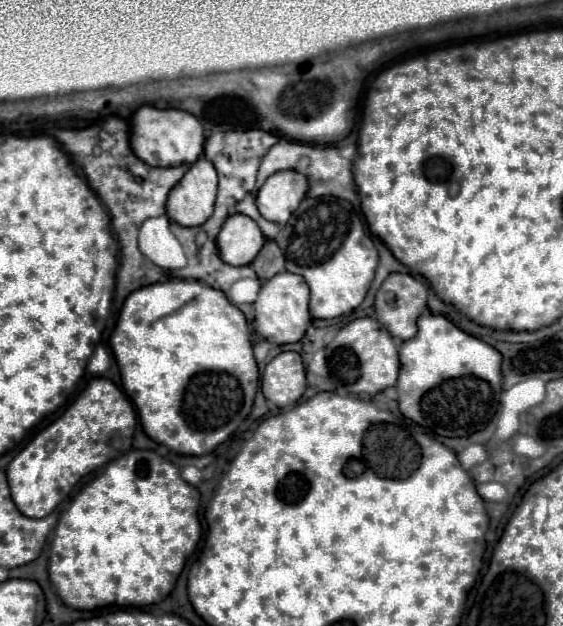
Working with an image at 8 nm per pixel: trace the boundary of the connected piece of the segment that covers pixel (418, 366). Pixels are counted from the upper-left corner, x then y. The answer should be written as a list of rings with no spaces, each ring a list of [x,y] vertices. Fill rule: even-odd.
[[[422,315],[422,317],[418,319],[418,333],[416,333],[416,337],[404,341],[402,347],[400,347],[399,363],[400,368],[396,389],[398,389],[398,393],[400,393],[400,395],[398,395],[400,413],[406,415],[408,419],[416,421],[418,425],[422,425],[422,427],[426,427],[426,429],[430,429],[430,431],[434,431],[436,435],[442,435],[442,437],[468,437],[468,435],[472,435],[472,433],[476,433],[476,431],[482,431],[482,429],[494,419],[496,409],[498,409],[498,401],[500,401],[500,393],[502,393],[502,371],[500,371],[502,355],[500,355],[500,351],[496,351],[496,349],[490,347],[488,343],[484,343],[484,341],[480,341],[480,339],[476,339],[476,337],[464,333],[464,331],[460,331],[460,329],[458,329],[456,325],[452,325],[446,317],[442,317],[442,315]],[[442,383],[444,383],[444,391],[438,391],[438,393],[432,391],[432,389],[440,387]]]

